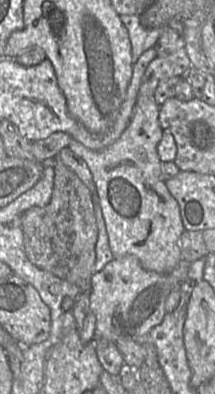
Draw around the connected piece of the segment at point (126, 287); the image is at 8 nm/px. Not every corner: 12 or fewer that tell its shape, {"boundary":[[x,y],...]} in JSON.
{"boundary":[[125,255],[95,272],[95,338],[143,343],[190,262],[144,269]]}

